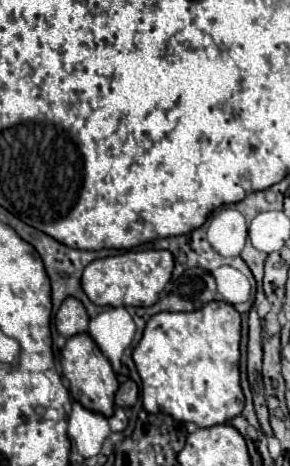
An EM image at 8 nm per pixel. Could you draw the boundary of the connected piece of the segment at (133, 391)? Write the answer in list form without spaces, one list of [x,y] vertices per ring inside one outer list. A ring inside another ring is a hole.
[[[125,381],[115,393],[115,405],[117,407],[131,407],[137,401],[137,395],[139,395],[137,385],[133,381]]]

